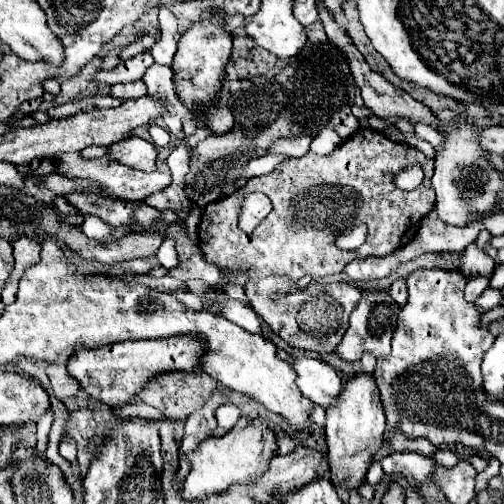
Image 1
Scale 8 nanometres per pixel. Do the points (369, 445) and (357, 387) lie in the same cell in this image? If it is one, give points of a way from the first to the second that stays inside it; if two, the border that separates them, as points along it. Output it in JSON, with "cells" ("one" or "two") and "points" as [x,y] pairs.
{"cells":"one","points":[[365,427]]}

